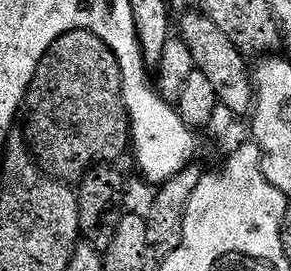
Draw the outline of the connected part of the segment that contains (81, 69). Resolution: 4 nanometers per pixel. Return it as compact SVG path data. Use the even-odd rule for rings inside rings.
M86 29L60 35L48 47L30 84L29 105L25 136L32 152L45 172L67 183L81 182L97 166L118 163L131 148L120 63L108 43Z

